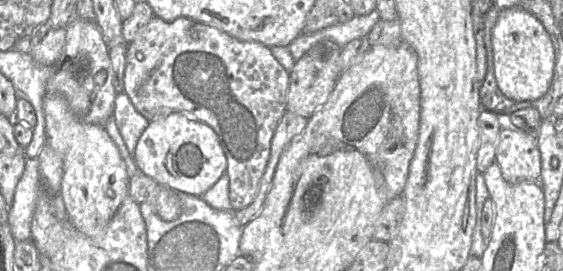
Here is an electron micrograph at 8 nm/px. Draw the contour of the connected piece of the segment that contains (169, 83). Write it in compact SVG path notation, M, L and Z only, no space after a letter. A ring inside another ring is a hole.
M154 16L148 24L140 28L134 39L127 44L126 67L122 82L122 91L129 97L135 109L149 121L160 118L170 112L181 112L207 124L216 133L219 143L227 159L226 173L229 178L229 199L233 210L239 210L250 205L255 199L260 180L265 172L271 151L271 141L275 130L287 111L287 92L290 75L272 55L269 47L257 43L239 40L215 27L186 17L173 21L165 21Z

